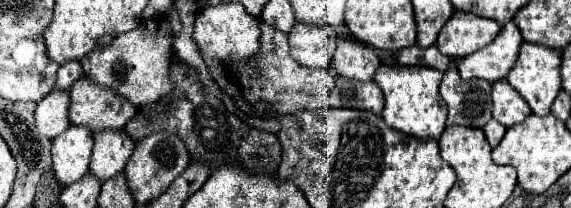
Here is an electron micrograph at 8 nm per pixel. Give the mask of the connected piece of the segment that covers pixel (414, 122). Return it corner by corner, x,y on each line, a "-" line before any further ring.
382,65
380,71
376,71
374,81
384,91
386,103
382,117
384,121
408,135
428,139
438,139
446,127
448,107
444,107
444,101
440,99
438,85
442,81
442,71
432,67
404,67
404,65

